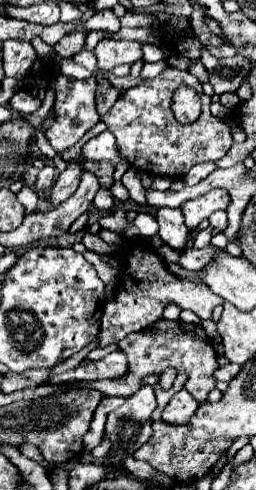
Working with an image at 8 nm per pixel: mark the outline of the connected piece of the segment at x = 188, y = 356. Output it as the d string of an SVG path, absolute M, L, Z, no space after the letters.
M155 321L153 325L147 325L145 329L121 339L117 347L127 355L129 359L129 373L119 379L105 379L105 381L91 381L87 383L89 387L101 391L103 395L121 395L121 397L131 397L139 387L141 379L155 373L161 375L167 367L175 367L177 371L187 371L189 381L185 383L185 389L199 401L207 401L207 393L215 389L215 379L213 371L219 367L217 365L217 353L213 349L211 340L200 325L189 325L183 321Z

